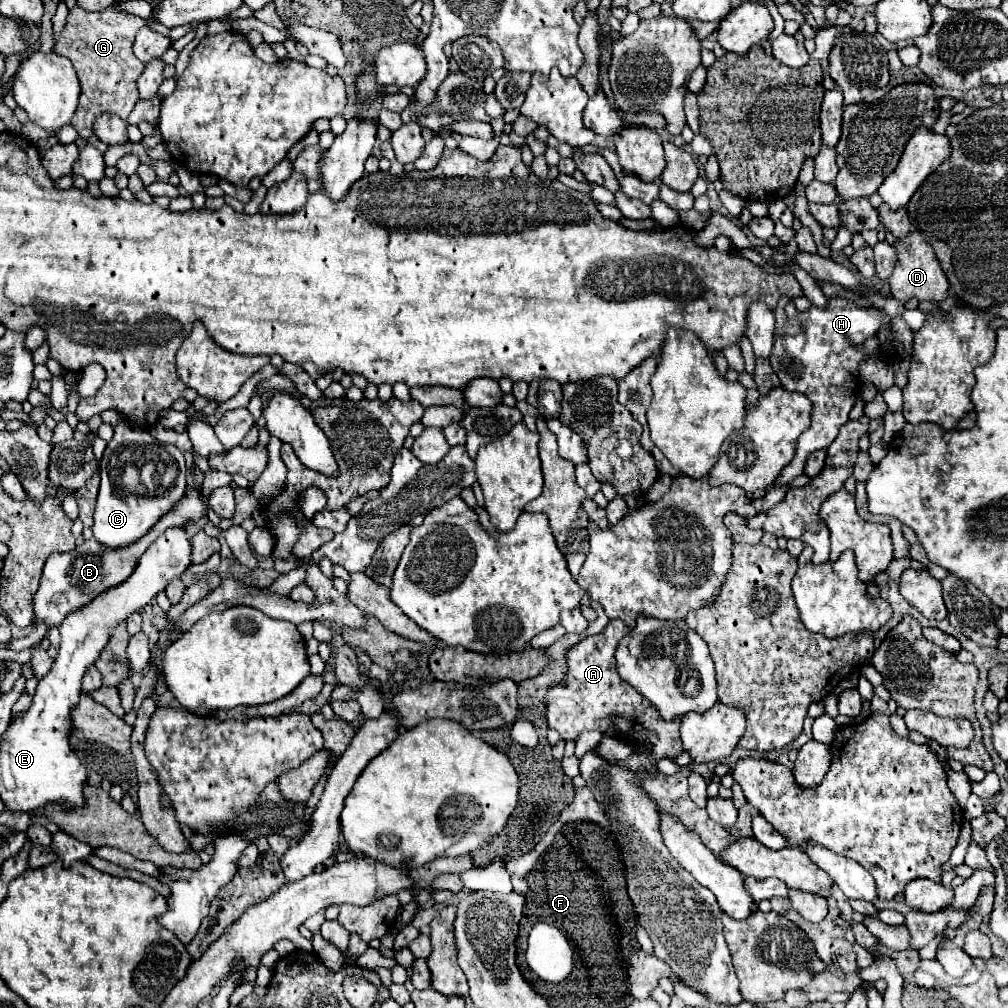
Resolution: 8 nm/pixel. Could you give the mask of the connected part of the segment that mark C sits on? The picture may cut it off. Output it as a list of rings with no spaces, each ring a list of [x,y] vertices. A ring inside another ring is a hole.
[[[119,422],[115,426],[115,436],[107,444],[99,474],[101,474],[101,488],[97,496],[97,506],[93,514],[93,536],[97,542],[109,546],[109,548],[121,548],[125,544],[131,544],[133,540],[139,540],[157,520],[169,512],[169,508],[185,494],[187,466],[183,452],[173,444],[161,444],[157,442],[147,430],[131,424],[131,422]],[[125,464],[131,464],[139,468],[143,492],[129,492],[125,490],[123,482],[119,482],[119,476],[123,474]]]

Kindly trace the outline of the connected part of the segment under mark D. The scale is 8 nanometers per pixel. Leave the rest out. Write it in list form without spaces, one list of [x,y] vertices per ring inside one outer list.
[[[911,232],[903,240],[893,244],[897,252],[897,264],[893,274],[889,276],[889,292],[893,298],[907,302],[911,298],[915,300],[931,300],[931,302],[943,302],[949,296],[949,282],[943,274],[939,260],[933,252],[933,248],[923,240],[919,232]]]

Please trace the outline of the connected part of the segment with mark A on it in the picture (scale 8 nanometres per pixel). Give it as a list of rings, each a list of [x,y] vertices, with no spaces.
[[[611,620],[609,626],[567,652],[569,660],[569,672],[567,680],[559,686],[553,686],[547,692],[547,722],[549,728],[555,728],[563,740],[577,740],[577,736],[583,730],[601,730],[605,732],[607,728],[615,726],[619,730],[619,736],[625,742],[631,744],[653,744],[653,752],[647,754],[647,758],[655,764],[657,758],[673,758],[683,752],[681,748],[681,736],[679,736],[679,722],[667,722],[657,716],[657,710],[645,696],[641,696],[631,684],[623,682],[617,674],[617,664],[615,664],[615,650],[619,640],[629,632],[631,628],[621,624],[621,620]]]

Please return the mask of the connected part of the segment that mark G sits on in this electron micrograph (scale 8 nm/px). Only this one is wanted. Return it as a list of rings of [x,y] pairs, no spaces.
[[[81,6],[69,10],[67,24],[55,44],[55,52],[71,60],[81,84],[79,106],[71,120],[81,138],[93,136],[93,122],[101,112],[117,114],[119,118],[127,120],[129,112],[139,100],[135,82],[145,70],[145,64],[133,56],[131,46],[135,42],[135,34],[145,24],[147,22],[143,18],[123,14],[115,6],[109,6],[103,12],[87,12]]]

